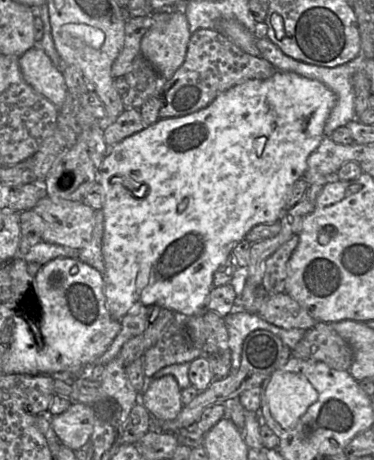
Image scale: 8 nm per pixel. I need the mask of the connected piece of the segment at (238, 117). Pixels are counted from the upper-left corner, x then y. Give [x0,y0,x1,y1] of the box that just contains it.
[98,71,335,320]

